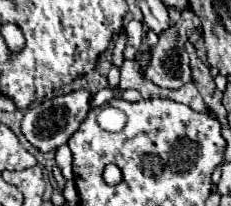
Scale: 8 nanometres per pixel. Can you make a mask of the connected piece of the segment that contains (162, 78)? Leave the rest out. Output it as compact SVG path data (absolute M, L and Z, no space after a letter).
M169 27L159 33L159 41L155 47L149 49L149 65L141 65L141 73L147 81L167 87L179 89L191 81L191 67L189 67L189 53L185 51L187 35L179 27Z

